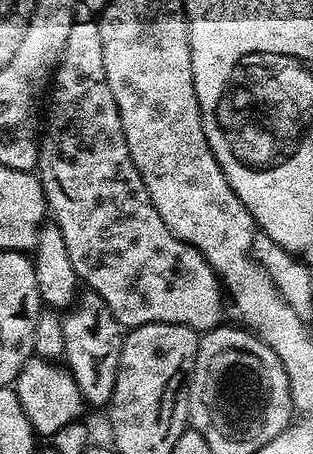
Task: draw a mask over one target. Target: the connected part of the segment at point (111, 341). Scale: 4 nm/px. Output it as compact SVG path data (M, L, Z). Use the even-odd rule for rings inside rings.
M86 291L63 317L64 361L88 407L108 407L117 383L125 330L93 291Z

